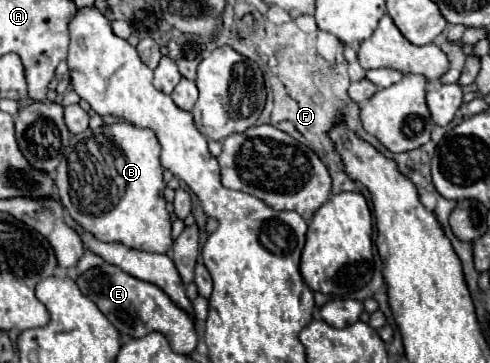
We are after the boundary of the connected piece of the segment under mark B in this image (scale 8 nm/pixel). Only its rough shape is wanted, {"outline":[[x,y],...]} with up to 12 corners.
{"outline":[[150,128],[74,134],[56,168],[100,242],[166,254],[172,222]]}

